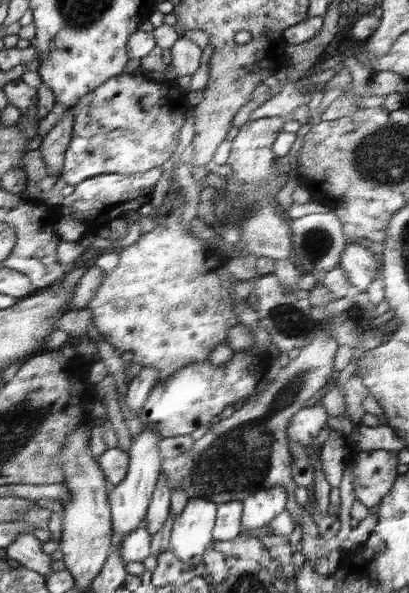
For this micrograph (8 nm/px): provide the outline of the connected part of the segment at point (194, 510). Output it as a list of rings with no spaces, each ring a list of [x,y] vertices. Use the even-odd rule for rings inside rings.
[[[191,497],[177,515],[171,529],[170,551],[182,561],[201,569],[204,552],[213,542],[217,503],[210,498]]]

